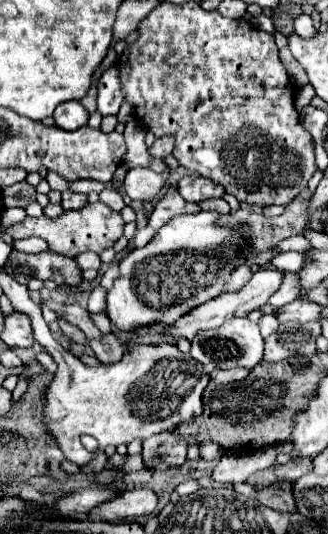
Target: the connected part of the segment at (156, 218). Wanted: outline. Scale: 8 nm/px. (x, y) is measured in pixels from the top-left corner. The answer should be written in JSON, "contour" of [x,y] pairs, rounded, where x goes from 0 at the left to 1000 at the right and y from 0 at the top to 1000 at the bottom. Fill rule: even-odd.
{"contour":[[[518,346],[506,365],[482,376],[476,391],[457,403],[457,418],[482,429],[488,421],[500,421],[506,414],[518,414],[530,403],[561,403],[561,399],[598,399],[604,384],[598,380],[573,380],[549,369],[537,346]]]}

